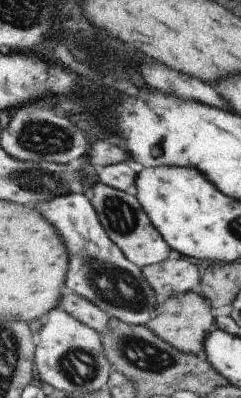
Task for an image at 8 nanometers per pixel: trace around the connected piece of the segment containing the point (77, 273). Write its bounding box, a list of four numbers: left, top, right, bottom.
[36,192,158,325]

